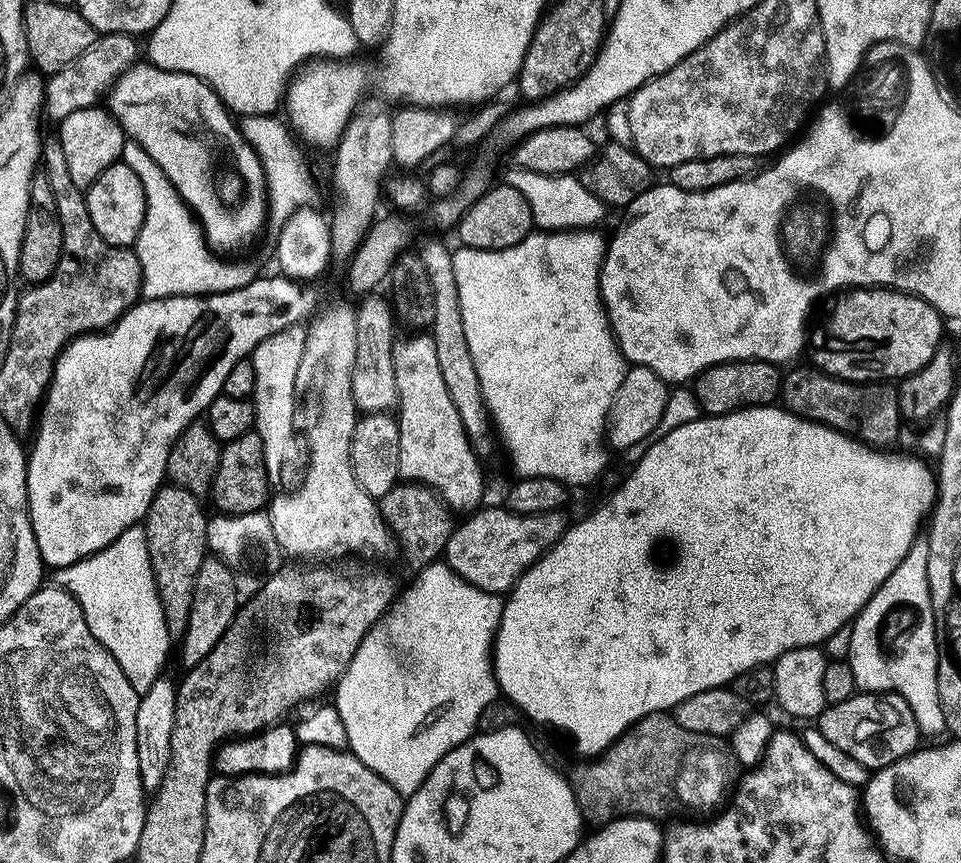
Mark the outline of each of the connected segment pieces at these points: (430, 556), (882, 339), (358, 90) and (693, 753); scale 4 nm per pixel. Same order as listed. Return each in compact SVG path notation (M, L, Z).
M401 482L390 494L386 494L378 502L380 513L392 529L392 535L404 547L410 563L416 570L423 570L430 564L437 563L447 553L450 538L458 527L457 517L444 499L423 484Z
M857 288L843 293L836 302L824 328L810 336L811 351L816 351L815 367L827 376L869 386L883 385L883 380L899 382L926 370L945 343L945 317L930 302L908 292Z
M323 59L309 63L292 76L286 93L286 120L297 137L304 136L306 143L329 150L335 149L344 139L344 131L365 103L364 95L368 92L368 68L356 63Z
M668 714L647 716L644 720L639 720L603 756L580 763L584 764L573 770L570 783L573 792L576 793L576 801L585 825L596 830L619 820L627 820L629 816L643 816L660 822L663 821L663 816L668 816L671 812L680 812L683 808L688 812L716 814L725 807L730 793L738 784L738 764L729 745L723 739L682 729Z

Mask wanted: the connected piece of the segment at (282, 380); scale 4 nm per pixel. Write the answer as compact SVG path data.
M303 327L287 328L285 332L277 336L266 338L266 342L259 344L250 357L254 374L257 375L257 386L254 395L256 405L256 427L254 432L255 435L262 438L264 461L268 467L268 482L272 486L276 486L276 484L295 485L301 479L306 467L306 448L302 443L301 433L298 431L298 393L296 387L298 386L298 366L302 366L302 354L306 354L307 337L307 331Z

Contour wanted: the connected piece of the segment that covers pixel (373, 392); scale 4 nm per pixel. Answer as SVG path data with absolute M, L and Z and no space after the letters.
M369 295L359 305L356 313L358 322L358 358L354 362L354 402L361 413L378 416L388 414L400 403L398 378L394 374L394 350L398 343L396 328L398 321L394 308L387 299Z

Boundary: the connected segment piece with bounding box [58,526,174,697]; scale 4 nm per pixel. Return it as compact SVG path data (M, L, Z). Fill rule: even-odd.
M140 526L131 528L126 534L122 534L122 538L118 538L118 542L114 542L97 556L90 556L69 568L59 569L58 576L60 576L59 587L67 590L82 606L94 638L98 638L98 642L102 642L102 646L110 650L118 666L122 666L126 678L130 678L130 686L134 686L136 693L144 697L154 686L154 682L158 682L165 675L164 667L168 664L168 651L171 648L173 651L174 648L174 641L167 630L163 602L156 588L145 529Z

